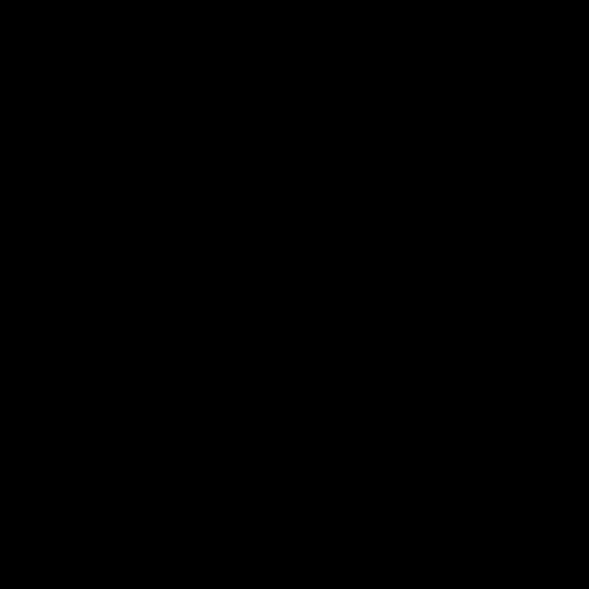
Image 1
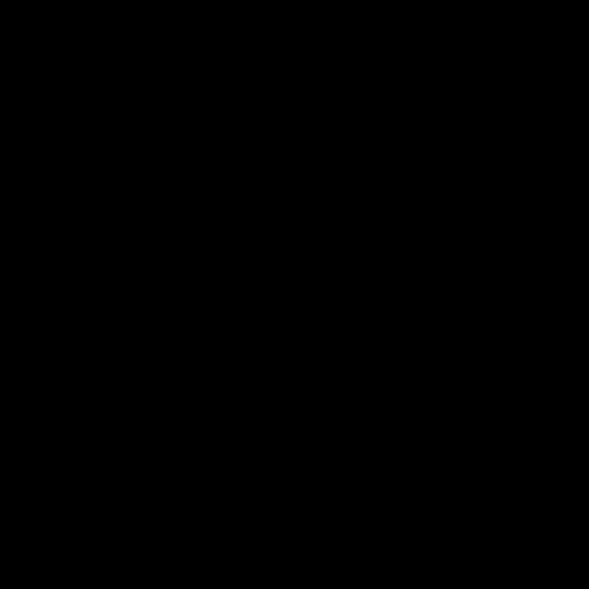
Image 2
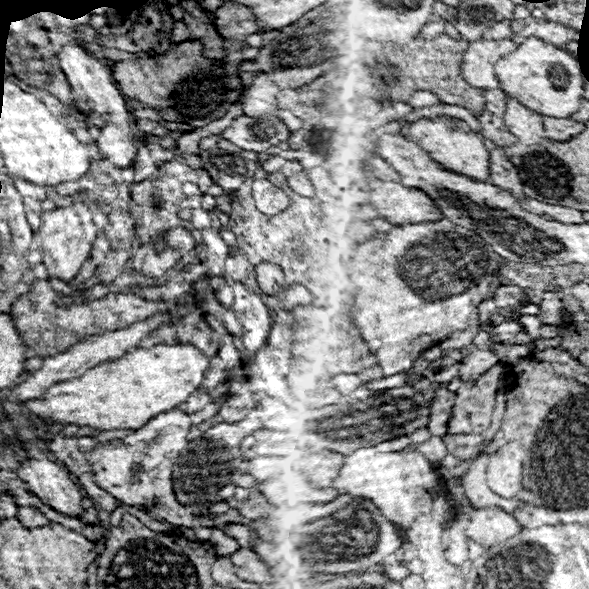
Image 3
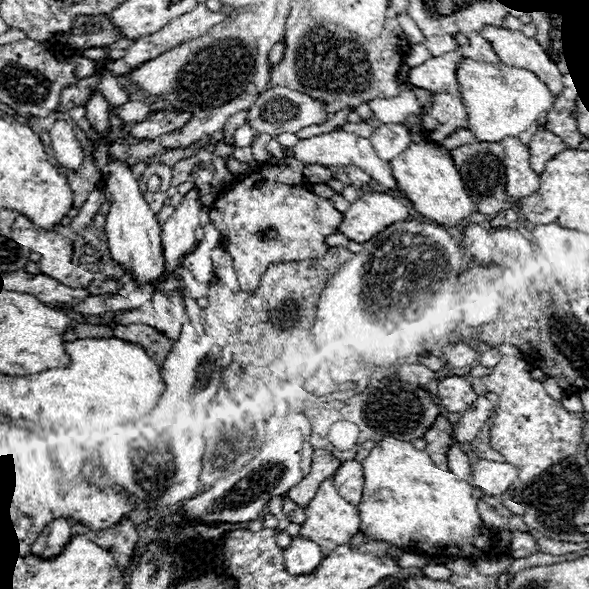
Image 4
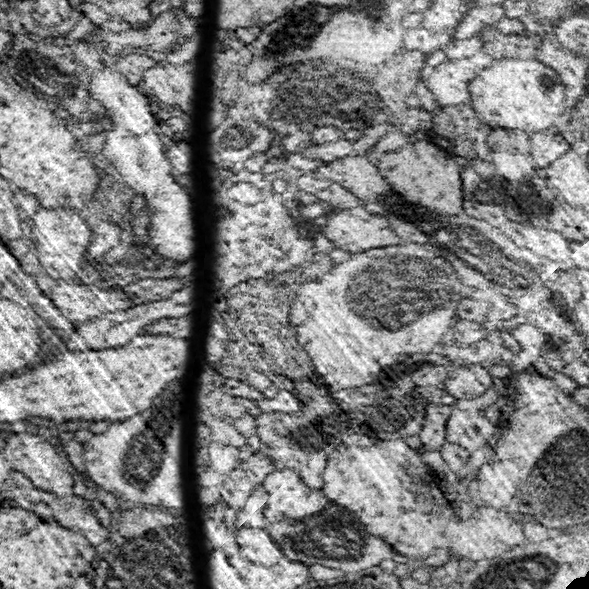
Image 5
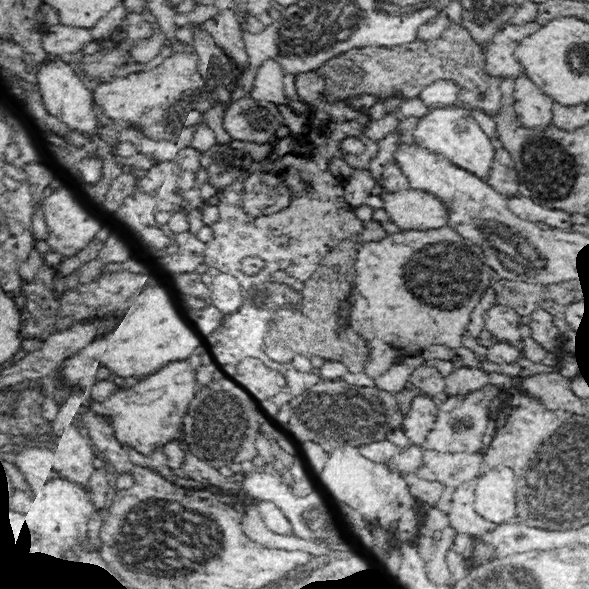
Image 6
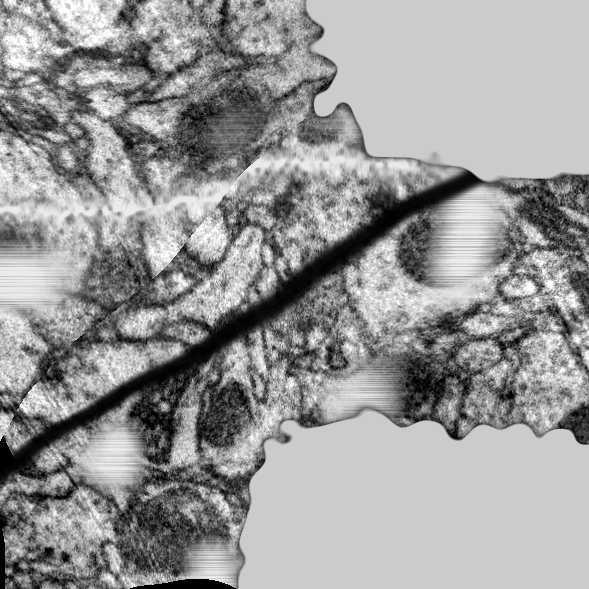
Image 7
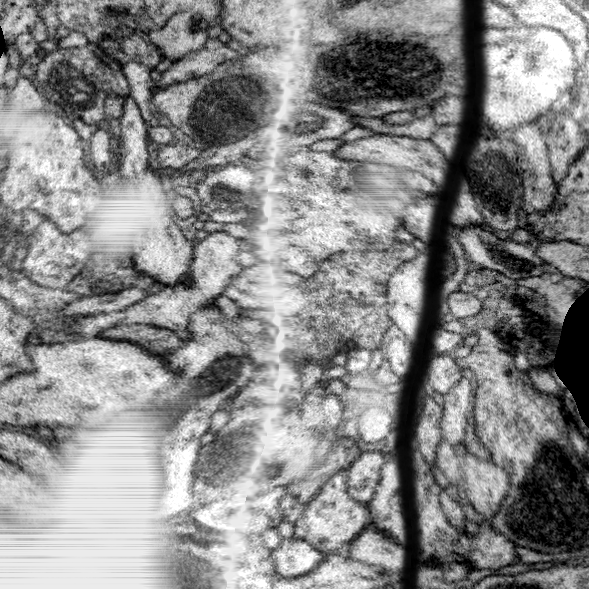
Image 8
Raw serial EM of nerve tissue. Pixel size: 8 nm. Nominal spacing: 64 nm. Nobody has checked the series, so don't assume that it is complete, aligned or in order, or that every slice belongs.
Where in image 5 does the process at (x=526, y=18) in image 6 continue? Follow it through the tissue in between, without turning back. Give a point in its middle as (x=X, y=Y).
(x=457, y=50)

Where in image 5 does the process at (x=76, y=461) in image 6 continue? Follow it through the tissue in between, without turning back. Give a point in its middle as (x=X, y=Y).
(x=32, y=456)

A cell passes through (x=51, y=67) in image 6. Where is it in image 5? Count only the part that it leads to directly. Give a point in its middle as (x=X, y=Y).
(x=132, y=146)

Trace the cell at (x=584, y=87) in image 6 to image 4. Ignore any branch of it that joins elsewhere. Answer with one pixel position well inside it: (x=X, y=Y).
(x=504, y=98)

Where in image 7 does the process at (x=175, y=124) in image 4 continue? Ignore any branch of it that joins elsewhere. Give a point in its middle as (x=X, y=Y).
(x=159, y=171)

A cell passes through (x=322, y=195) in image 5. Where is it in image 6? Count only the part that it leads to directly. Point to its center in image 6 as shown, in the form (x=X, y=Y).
(x=393, y=180)

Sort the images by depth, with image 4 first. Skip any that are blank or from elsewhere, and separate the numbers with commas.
4, 8, 7, 5, 3, 6

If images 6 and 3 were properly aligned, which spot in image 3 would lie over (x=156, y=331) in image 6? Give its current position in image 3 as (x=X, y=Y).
(x=145, y=388)

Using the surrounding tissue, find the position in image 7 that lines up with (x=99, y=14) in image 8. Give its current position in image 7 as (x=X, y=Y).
(x=49, y=56)

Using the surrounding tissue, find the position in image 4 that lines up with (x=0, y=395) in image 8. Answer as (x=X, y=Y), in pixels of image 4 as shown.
(x=26, y=385)

